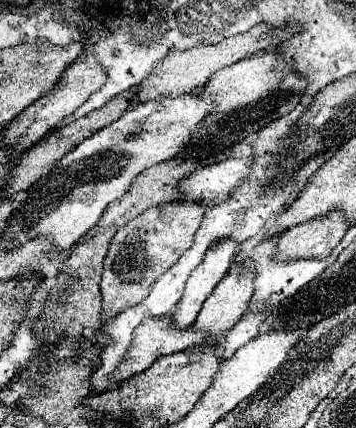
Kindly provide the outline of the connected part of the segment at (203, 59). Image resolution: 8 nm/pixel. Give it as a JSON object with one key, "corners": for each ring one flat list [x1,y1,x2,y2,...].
{"corners":[[260,23,256,27,252,27,250,31,242,33,242,35,234,35,234,37,228,37,224,41,220,41,218,45,198,45,198,47,192,47,192,49,186,49,186,51,176,51,176,53,170,53,166,55,156,67,154,71,138,85,138,99,132,103,132,105,138,105,142,101,150,101,150,99,160,99,162,95,182,95,186,91,196,91,200,89,208,77,212,73,216,73,218,69,222,67,228,67,248,55,254,55,258,51,264,51,264,49,270,49,282,41,286,41,288,37,292,35,292,29,276,29,272,25,266,25,266,23]]}

